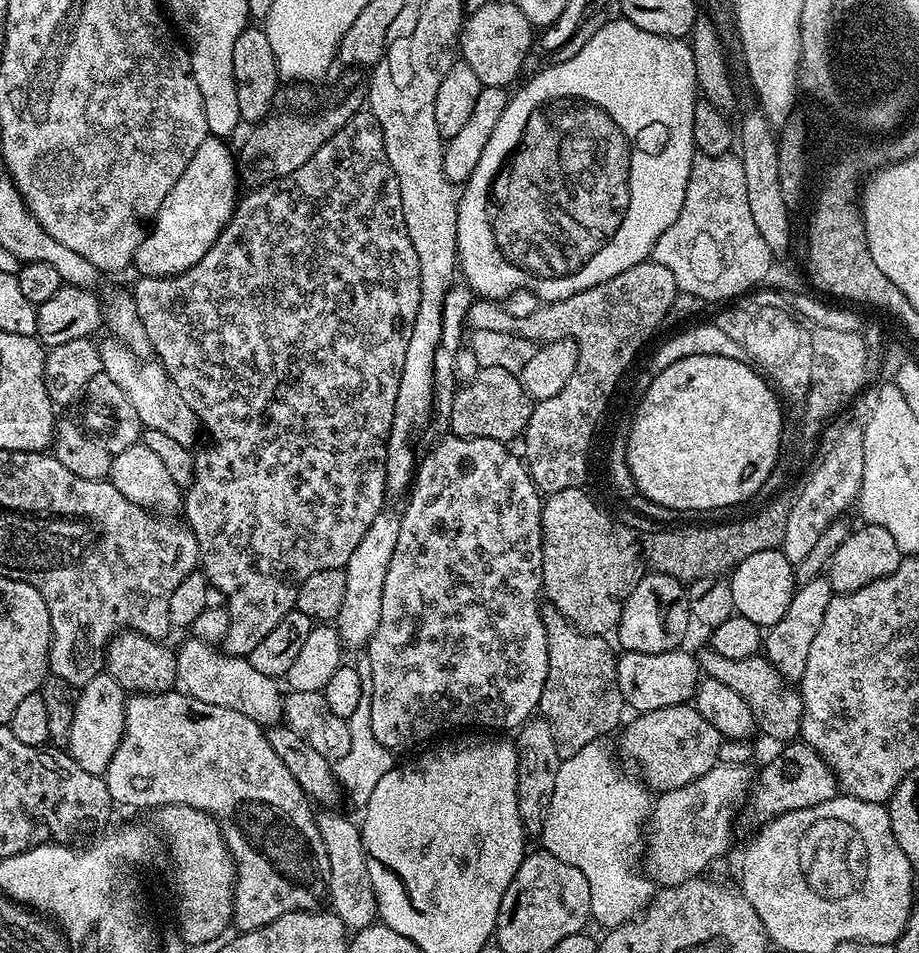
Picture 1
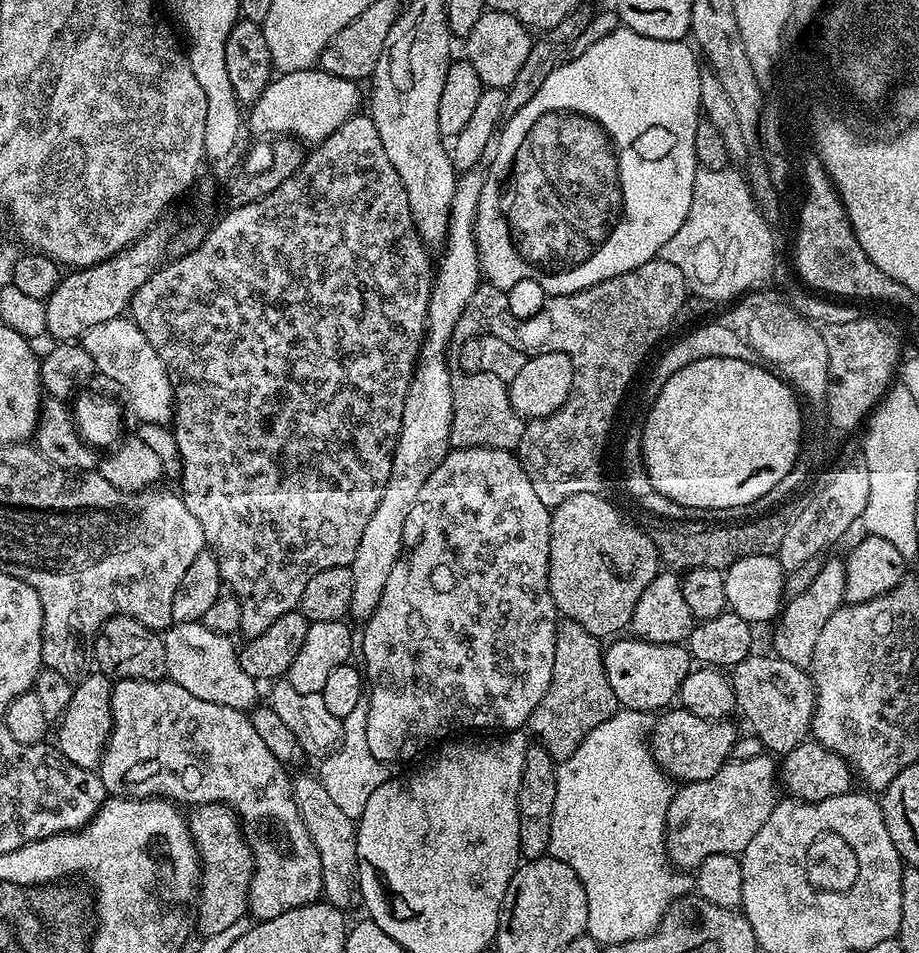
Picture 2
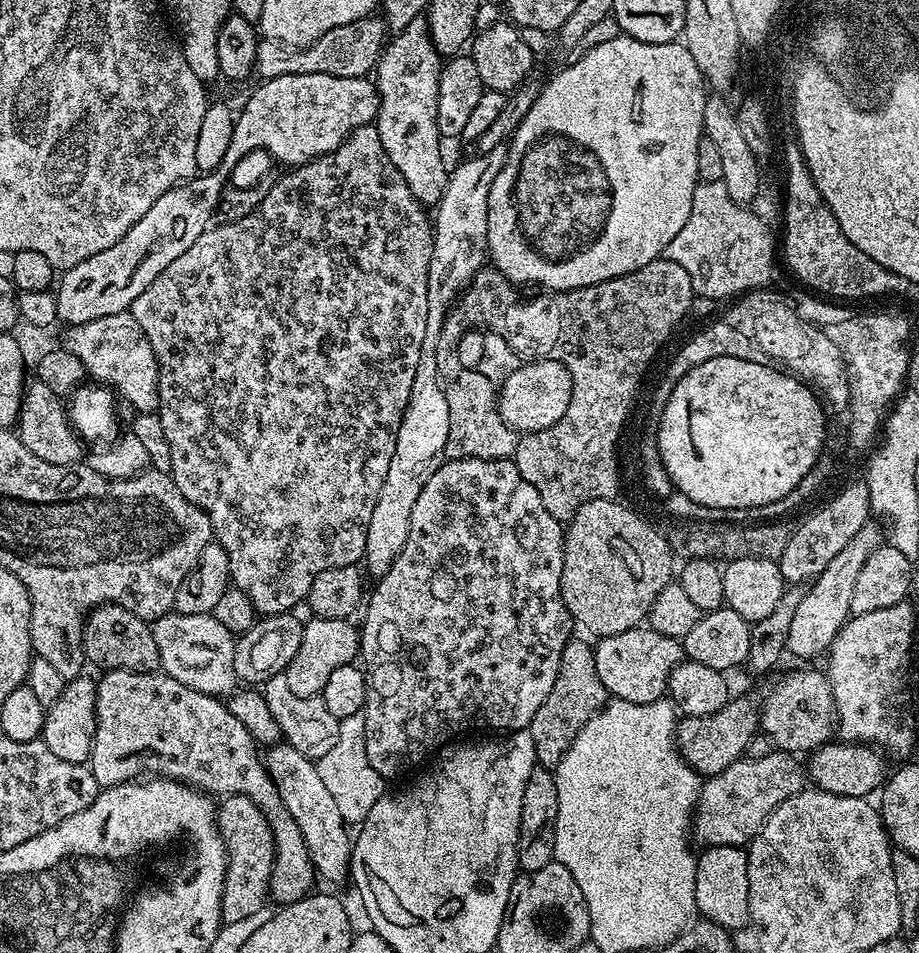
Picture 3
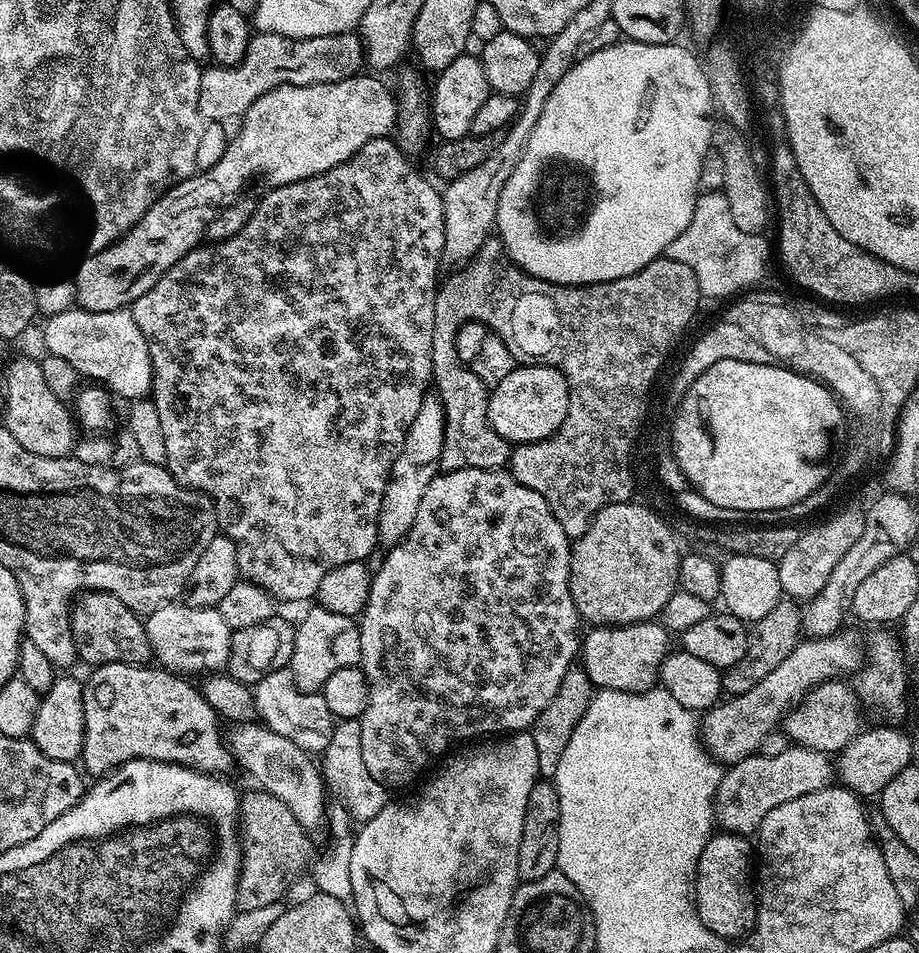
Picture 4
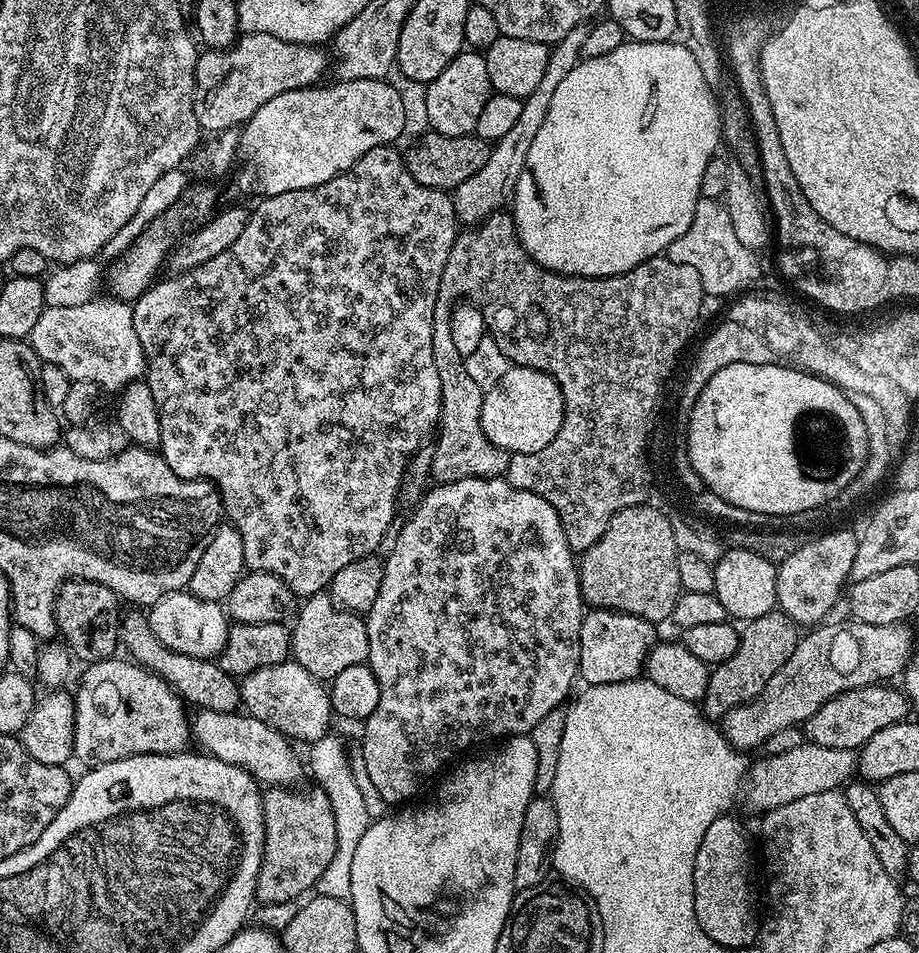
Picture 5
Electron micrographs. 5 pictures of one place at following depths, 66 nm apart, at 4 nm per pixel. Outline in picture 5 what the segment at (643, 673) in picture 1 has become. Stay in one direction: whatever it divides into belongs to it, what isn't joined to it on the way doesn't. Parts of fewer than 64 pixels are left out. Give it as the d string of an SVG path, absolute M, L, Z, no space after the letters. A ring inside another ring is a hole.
M597 608L584 613L582 630L580 631L580 670L578 673L585 685L609 684L610 682L626 682L637 679L645 671L648 662L648 651L657 643L657 625L646 618L638 618L625 612L611 612L609 608Z

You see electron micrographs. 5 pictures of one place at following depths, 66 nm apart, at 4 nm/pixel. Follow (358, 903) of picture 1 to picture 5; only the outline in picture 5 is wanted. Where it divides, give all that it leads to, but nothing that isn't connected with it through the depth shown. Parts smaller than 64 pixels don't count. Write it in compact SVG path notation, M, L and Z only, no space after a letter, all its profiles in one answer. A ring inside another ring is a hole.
M200 710L191 717L190 727L192 729L192 740L200 743L207 755L218 758L222 762L230 762L234 766L244 768L251 773L255 779L264 786L275 786L278 788L292 788L300 780L300 775L305 775L306 768L298 757L292 753L294 748L293 741L287 736L282 735L278 730L274 730L270 726L266 726L266 722L262 722L258 718L245 714L243 711L235 712L215 712L214 710Z

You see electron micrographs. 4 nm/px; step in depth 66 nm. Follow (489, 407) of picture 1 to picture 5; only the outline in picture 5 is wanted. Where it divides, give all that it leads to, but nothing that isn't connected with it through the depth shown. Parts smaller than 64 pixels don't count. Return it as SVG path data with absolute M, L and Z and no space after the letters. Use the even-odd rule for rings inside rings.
M451 342L444 344L444 352L434 354L434 367L438 369L440 387L440 423L435 433L436 449L431 449L430 476L436 484L458 482L462 478L503 477L510 466L513 453L502 450L486 438L482 430L482 402L485 389L477 386L466 374L464 362Z

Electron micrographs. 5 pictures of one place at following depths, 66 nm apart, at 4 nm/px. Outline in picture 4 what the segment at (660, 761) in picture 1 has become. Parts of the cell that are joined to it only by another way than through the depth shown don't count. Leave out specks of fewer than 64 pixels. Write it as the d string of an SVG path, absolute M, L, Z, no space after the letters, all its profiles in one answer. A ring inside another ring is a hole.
M841 631L835 636L813 636L801 639L796 649L781 662L758 686L750 686L746 694L728 696L708 709L699 721L700 739L704 749L721 766L731 766L742 762L748 756L759 753L762 738L777 731L784 717L803 700L811 688L837 678L855 673L862 663L862 640L856 632Z

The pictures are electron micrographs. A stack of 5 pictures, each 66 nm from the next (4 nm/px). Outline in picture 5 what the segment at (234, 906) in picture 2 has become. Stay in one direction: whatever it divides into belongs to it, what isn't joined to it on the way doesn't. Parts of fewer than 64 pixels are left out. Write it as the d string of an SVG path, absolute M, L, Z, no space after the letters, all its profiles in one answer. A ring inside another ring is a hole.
M272 786L263 793L264 857L256 883L256 900L261 905L296 902L305 894L311 893L315 889L318 878L322 878L322 870L330 866L330 861L334 859L336 853L338 834L334 830L334 810L330 806L330 798L319 786L312 786L305 792L296 791L300 790Z

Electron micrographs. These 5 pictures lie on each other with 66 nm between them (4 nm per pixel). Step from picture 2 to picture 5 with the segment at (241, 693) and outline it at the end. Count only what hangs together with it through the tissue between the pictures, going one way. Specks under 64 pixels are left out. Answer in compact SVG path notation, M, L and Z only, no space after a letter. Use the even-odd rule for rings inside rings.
M187 590L166 594L156 604L151 605L147 613L148 625L152 633L171 652L188 654L190 658L210 660L219 657L220 651L226 646L226 638L230 627L230 617L220 604L206 602L193 596Z

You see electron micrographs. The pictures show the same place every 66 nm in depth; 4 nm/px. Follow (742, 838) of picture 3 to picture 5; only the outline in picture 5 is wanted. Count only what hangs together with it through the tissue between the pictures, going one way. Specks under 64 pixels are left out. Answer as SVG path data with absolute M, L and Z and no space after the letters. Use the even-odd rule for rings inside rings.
M805 742L794 750L786 750L786 754L765 755L751 765L746 777L746 796L748 804L757 808L760 814L772 812L778 806L786 806L786 802L794 802L798 798L806 798L806 794L822 794L843 789L858 772L858 756L850 748L831 748Z

